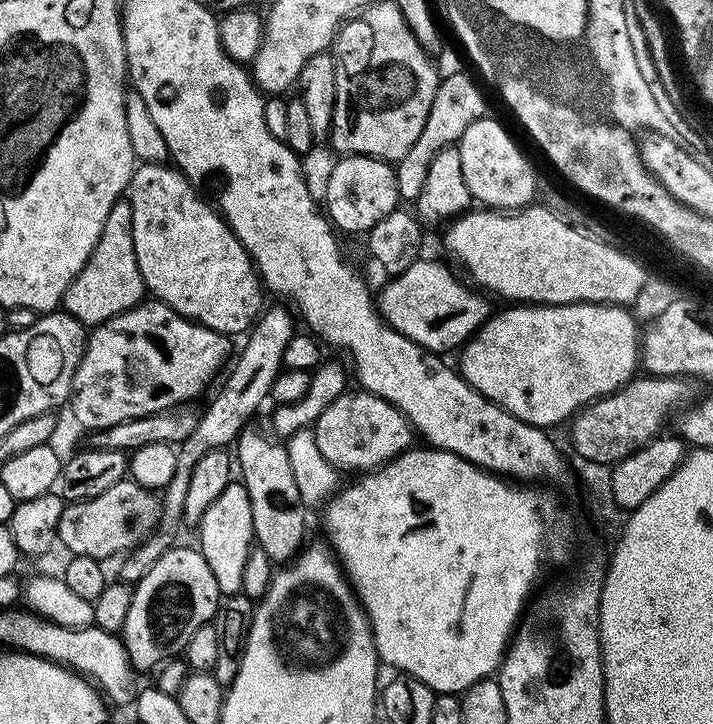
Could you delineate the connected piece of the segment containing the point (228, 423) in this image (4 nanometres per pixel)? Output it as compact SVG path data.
M263 320L255 325L254 330L247 333L248 341L245 342L244 349L241 350L240 357L237 358L236 365L233 366L232 373L224 384L224 389L217 394L216 401L205 410L204 414L202 412L197 417L194 430L177 449L174 476L162 489L160 496L161 523L172 534L177 533L176 530L183 521L186 493L196 463L214 448L229 447L247 427L251 421L248 419L259 410L260 403L271 397L274 378L277 372L281 371L284 362L286 332L280 329L278 321Z

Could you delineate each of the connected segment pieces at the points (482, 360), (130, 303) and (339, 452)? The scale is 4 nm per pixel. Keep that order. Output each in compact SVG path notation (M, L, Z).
M558 304L555 306L508 306L505 312L497 316L489 315L484 323L476 329L474 335L463 345L464 357L458 363L459 371L472 387L479 390L480 395L505 408L511 416L517 416L522 422L532 424L536 428L552 430L555 424L560 424L568 415L579 413L584 405L592 403L597 398L603 398L624 387L633 379L635 368L638 368L638 327L633 313L627 307L614 304Z
M121 198L106 218L96 249L66 290L62 308L81 324L95 326L136 308L145 296L144 279L138 270L138 258L134 254L132 206L127 199Z
M346 390L341 396L334 398L334 402L330 402L330 406L326 406L326 410L322 410L322 414L316 419L314 431L319 453L337 470L343 470L343 468L375 470L387 464L388 461L396 459L401 452L405 451L410 444L408 439L414 436L414 432L408 423L408 417L395 404L382 399L381 396L374 396L371 392L355 391Z

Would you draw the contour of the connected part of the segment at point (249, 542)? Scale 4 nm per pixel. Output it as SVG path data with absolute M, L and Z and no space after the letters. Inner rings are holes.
M228 483L226 490L222 490L218 498L214 498L206 514L202 514L202 518L198 521L198 528L200 528L198 551L206 558L214 578L221 582L227 582L227 580L239 582L244 573L246 558L256 538L254 518L250 514L250 494L244 483Z

